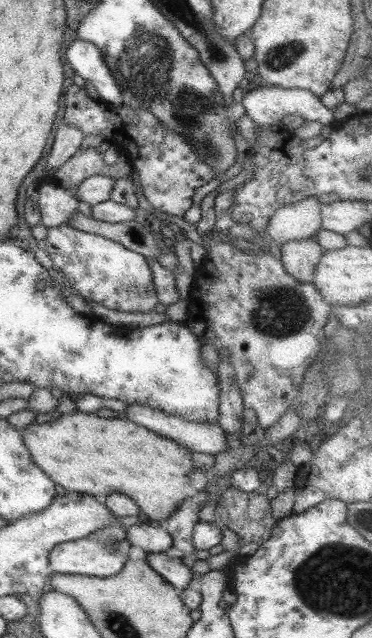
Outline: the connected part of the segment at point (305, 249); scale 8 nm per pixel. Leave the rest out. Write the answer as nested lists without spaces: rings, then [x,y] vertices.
[[[310,238],[280,244],[279,261],[296,281],[313,283],[315,266],[323,254],[322,247]]]

